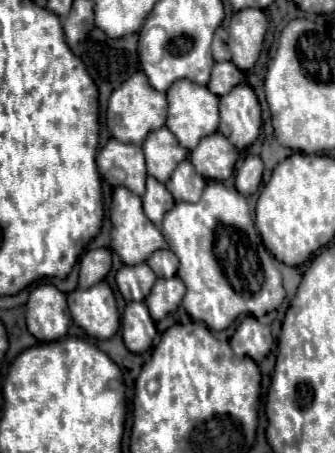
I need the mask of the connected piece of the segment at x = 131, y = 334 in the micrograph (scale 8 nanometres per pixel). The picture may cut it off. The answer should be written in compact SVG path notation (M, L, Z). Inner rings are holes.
M135 301L127 303L123 311L121 329L123 329L123 341L131 353L145 353L157 335L155 321L151 319L147 305Z

